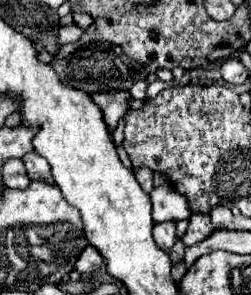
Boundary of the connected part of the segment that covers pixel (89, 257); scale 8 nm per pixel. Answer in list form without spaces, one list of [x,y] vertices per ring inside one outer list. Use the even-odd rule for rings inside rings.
[[[87,246],[81,254],[79,254],[79,260],[75,262],[75,270],[81,274],[81,276],[89,276],[95,268],[99,268],[103,262],[103,256],[93,248],[93,246]]]

